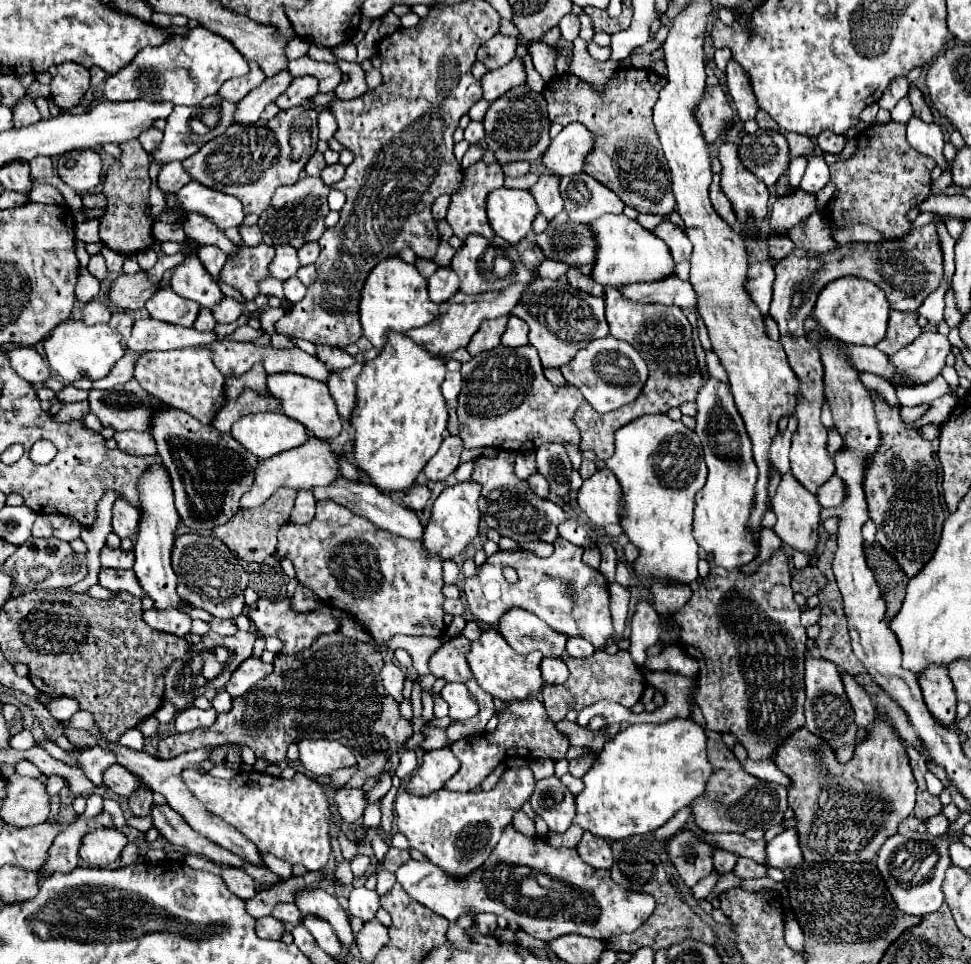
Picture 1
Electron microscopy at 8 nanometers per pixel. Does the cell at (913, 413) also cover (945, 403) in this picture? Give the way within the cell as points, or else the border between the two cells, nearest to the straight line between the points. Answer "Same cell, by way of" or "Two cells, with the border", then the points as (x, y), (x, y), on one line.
Two cells, with the border (917, 423), (919, 419), (925, 417), (925, 415), (928, 413), (928, 410), (930, 410), (931, 403)

